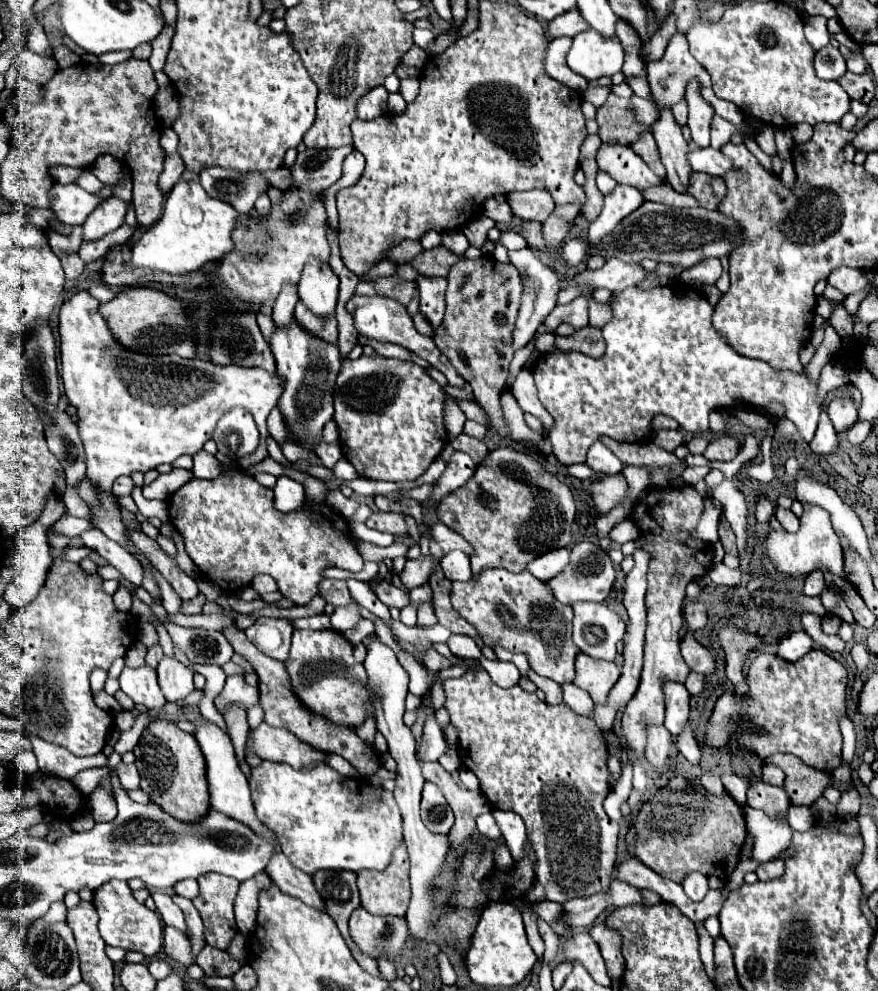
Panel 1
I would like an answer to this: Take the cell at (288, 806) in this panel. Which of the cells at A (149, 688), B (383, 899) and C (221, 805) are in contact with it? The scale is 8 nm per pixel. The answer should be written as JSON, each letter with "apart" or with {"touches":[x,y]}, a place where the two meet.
{"A":"apart","B":{"touches":[386,867]},"C":{"touches":[256,815]}}

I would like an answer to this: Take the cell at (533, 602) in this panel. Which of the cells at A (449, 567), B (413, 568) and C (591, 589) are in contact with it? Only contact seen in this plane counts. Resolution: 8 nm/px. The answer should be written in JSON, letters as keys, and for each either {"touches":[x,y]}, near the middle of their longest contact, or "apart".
{"A":{"touches":[445,574]},"B":{"touches":[434,566]},"C":{"touches":[555,597]}}

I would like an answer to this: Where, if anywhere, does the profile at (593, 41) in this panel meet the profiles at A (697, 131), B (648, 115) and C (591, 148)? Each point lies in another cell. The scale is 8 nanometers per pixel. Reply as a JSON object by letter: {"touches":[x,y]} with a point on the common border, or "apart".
{"A":"apart","B":"apart","C":"apart"}

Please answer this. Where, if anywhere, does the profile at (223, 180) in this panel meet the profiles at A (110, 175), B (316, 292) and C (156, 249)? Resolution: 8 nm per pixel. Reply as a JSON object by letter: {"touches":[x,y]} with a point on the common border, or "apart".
{"A":"apart","B":"apart","C":{"touches":[221,200]}}

